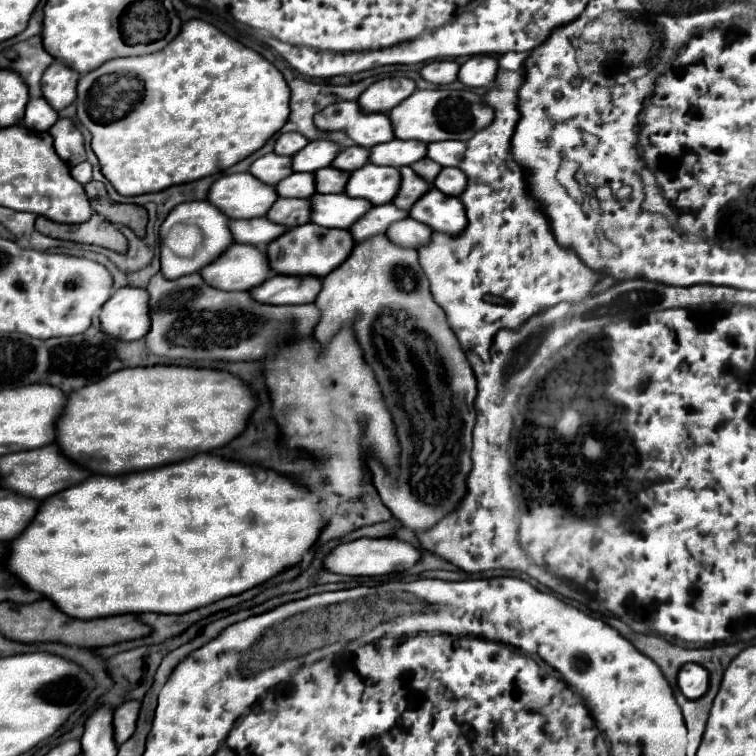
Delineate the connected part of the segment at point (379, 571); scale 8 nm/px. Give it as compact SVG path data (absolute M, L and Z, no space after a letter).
M387 536L387 538L361 538L361 540L341 544L325 558L325 566L337 574L385 576L385 574L393 574L393 572L405 572L405 570L413 568L419 560L421 560L421 550L417 550L413 544L409 544L405 540Z

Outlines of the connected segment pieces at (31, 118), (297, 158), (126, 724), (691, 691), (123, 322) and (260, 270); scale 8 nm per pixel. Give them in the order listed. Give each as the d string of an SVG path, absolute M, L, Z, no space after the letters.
M33 98L27 104L23 126L33 132L47 132L57 122L57 118L57 112L51 110L43 98Z
M327 138L311 140L299 154L293 156L293 170L295 172L317 172L325 166L331 166L331 162L341 152L341 146Z
M125 702L113 714L115 744L121 746L135 732L135 714L139 714L139 702Z
M687 664L687 666L683 666L683 670L679 670L677 686L679 686L679 690L683 692L685 698L697 700L709 688L709 674L699 664Z
M119 288L101 308L105 334L123 340L139 340L151 326L149 294L145 288Z
M233 244L231 250L227 250L215 262L205 266L201 270L201 274L209 286L217 286L219 290L251 290L255 286L261 286L269 278L271 266L267 262L267 254L261 248L245 246L245 244Z

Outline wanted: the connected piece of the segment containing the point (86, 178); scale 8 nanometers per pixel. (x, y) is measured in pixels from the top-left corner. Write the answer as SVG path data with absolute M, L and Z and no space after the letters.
M81 162L79 166L73 166L73 168L71 168L71 176L73 176L79 184L91 182L91 164L89 164L89 162Z

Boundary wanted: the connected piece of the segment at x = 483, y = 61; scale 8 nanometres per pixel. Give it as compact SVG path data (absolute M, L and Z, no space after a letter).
M481 54L469 58L461 70L459 70L459 80L469 86L469 88L487 88L495 82L499 72L499 64L493 56Z

